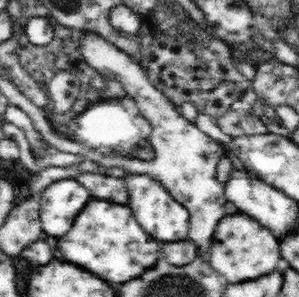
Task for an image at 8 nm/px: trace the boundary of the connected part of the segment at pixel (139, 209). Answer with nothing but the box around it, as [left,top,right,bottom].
[124,174,189,241]

